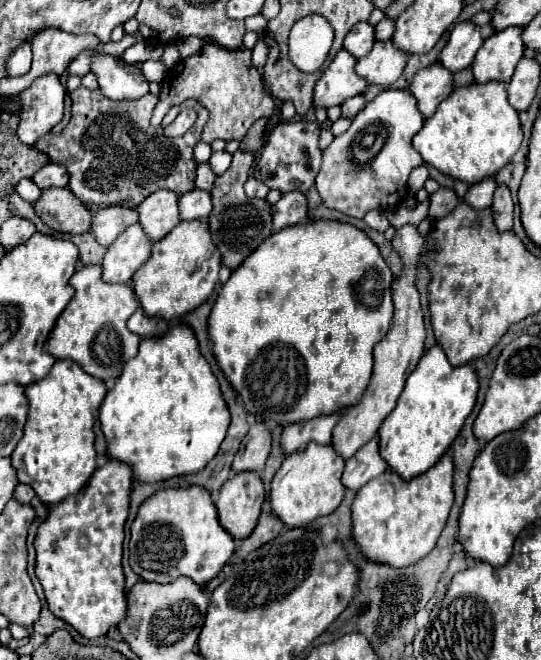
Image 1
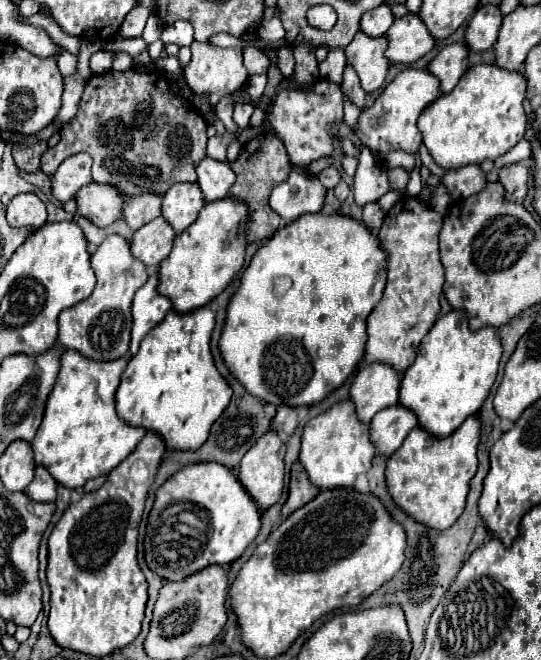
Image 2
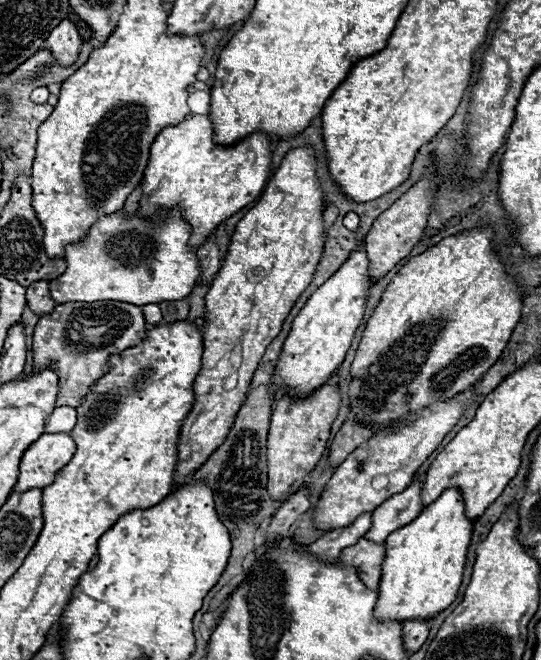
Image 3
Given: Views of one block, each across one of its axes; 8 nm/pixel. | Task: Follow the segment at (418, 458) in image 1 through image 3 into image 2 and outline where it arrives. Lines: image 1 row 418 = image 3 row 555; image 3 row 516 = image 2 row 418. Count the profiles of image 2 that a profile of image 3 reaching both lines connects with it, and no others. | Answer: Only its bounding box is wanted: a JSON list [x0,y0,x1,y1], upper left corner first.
[398,310,502,438]

